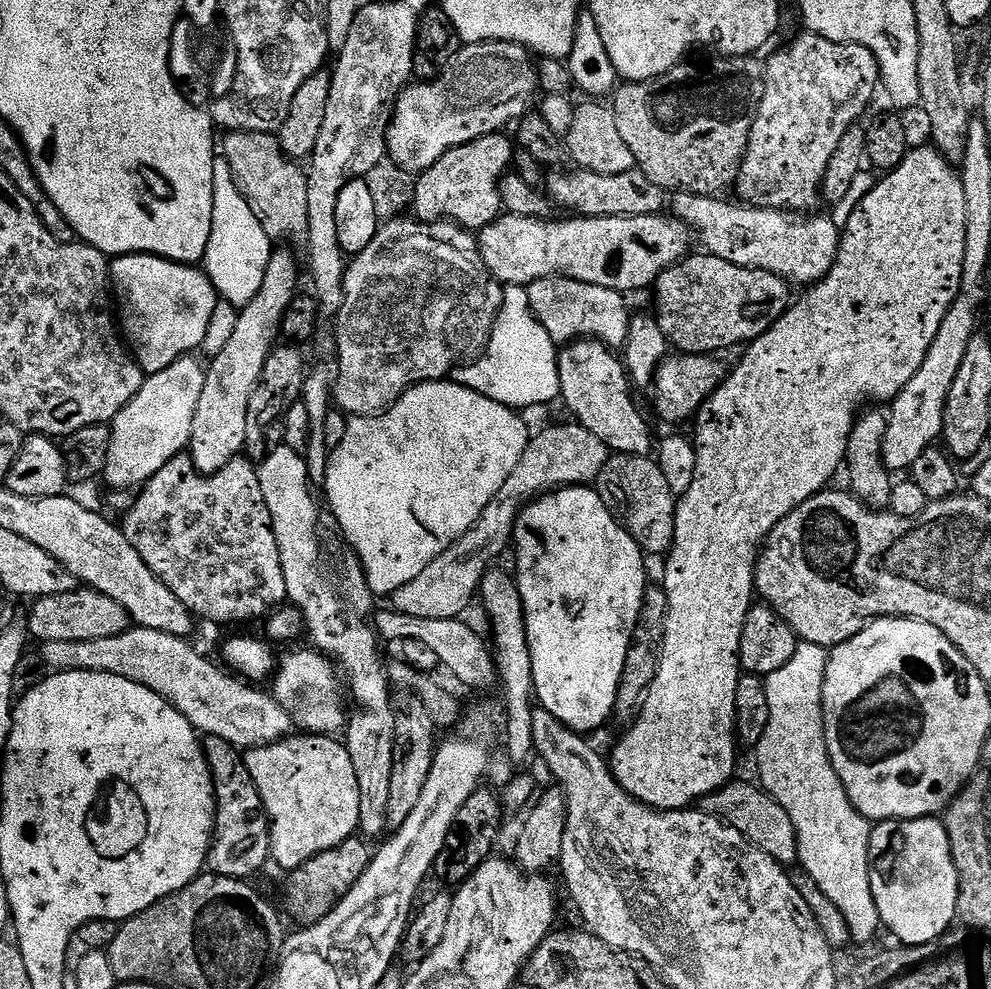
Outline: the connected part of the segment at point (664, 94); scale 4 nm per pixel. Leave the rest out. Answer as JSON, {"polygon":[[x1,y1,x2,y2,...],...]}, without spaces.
{"polygon":[[755,55,721,59,721,64,675,64,666,74,649,80,633,80,617,87,610,107,616,114,618,131,634,154,636,168,650,182,673,193,689,192,699,196,719,197,735,185,740,163,760,109,766,64]]}

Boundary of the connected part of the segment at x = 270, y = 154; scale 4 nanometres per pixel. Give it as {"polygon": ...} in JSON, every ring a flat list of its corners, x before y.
{"polygon":[[228,132,222,140,222,159,230,166,238,190,246,198,262,230,273,242,308,239,306,190,308,173,282,150,279,135,271,132]]}

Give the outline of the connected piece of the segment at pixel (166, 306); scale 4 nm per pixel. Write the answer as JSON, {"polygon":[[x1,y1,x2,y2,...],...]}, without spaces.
{"polygon":[[133,254,117,256,110,264,110,284,114,296,120,299,118,304,118,324,122,336,136,357,136,363,148,376,166,370,175,360,185,359,195,348,199,349,206,338,206,330,210,326,210,318,214,318,214,310,218,303,218,295,208,273,190,264,176,264,173,260,164,260,161,256]]}

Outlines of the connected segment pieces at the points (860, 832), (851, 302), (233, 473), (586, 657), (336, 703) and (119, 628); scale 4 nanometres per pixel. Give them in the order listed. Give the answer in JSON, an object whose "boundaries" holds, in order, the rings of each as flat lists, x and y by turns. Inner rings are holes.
{"boundaries":[[[797,643,794,650,794,658,790,658,790,662,786,662,786,666,782,666,782,670,774,670,774,674,766,677,764,685,766,686,766,698,770,698,770,723,766,726,766,734,762,734,762,738,754,746,756,752,756,768,760,771,759,787,763,788,773,796,786,810,786,814,790,814,790,822,794,822,794,830,798,834,798,848,800,854,798,857,799,867,809,872,810,877,818,882,819,889,822,890,826,897,838,906,846,924,849,926,849,934,851,939,857,944,868,944,876,936,876,931,881,931,882,921,878,914,878,906,874,902,873,891,870,886,870,862,868,861,868,851,870,850,870,840,873,825,866,819,861,812,850,802,850,798,846,794,846,790,842,786,842,782,838,778,838,774,834,770,834,766,830,762,830,754,826,746,826,738,824,737,824,707,822,706,822,686,826,678,826,666,828,665,829,649,822,646,814,646,813,644]],[[935,146,928,148,913,147,906,158,896,169,881,175,876,184,854,206,850,214,850,222,842,229,840,250,830,274,823,277,807,289,808,292,800,301,793,303,783,316,779,316,757,340,751,341,743,349,744,357,736,364,736,369,729,371,720,384,712,391,694,417,696,436,694,443,698,454,698,467,694,470,694,483,690,490,676,501,676,517,674,518,674,542,668,551,664,568,662,587,668,594,668,617,666,618,666,638,660,651,660,665,656,671,654,682,644,698,644,707,632,721,628,732,616,744,610,755,612,776,638,802,661,812,679,812,688,810,697,802,725,788,736,772,736,691,742,675,740,667,740,643,742,642,742,626,746,622,746,614,754,603,756,587,756,560,760,549,769,534,802,502,825,491,828,484,836,476,836,471,845,467,848,459,848,443,850,434,858,419,858,413,865,407,867,400,885,400,891,402,903,390,906,382,918,374,918,366,926,358,930,346,934,342,934,334,938,334,938,326,942,326,942,318,950,310,954,298,960,293,962,282,962,262,966,258,966,190,960,181,959,171,947,160]],[[181,454,170,462,166,462,166,466,162,466,162,470,158,470,158,474,154,474,154,478,150,478,142,485,138,492,140,497,137,500,135,497,131,501,128,511,123,513,122,531,130,542,130,546,134,546,134,550,138,550,142,562,146,562,146,566,150,566,150,570,155,576,162,582,166,582,166,586,170,586,170,590,174,590,178,602,182,602,182,606,186,606,197,621,209,620,212,624,244,624,247,620,260,622,288,600,286,578,282,574,282,562,278,554,278,542,274,538,270,510,266,510,266,498,262,498,262,482,257,469,257,465,249,460,247,455,241,454,235,456,226,466,222,466,222,470,218,470,218,474,203,476,201,472,196,471,191,455]],[[592,486,558,488,555,492,547,493,529,502,520,511,520,517,516,519,514,552,515,548,516,568,514,567,514,575,520,597,524,603,526,638,532,655,532,673,534,674,534,686,538,690,539,703,546,706,549,712,554,712,559,720,563,720,567,728,573,730,600,728,603,726,604,720,609,719,611,721,613,719,614,698,618,694,620,672,626,666,630,633,632,633,636,625,636,616,642,610,644,589,646,587,646,581,644,581,645,553,637,549,634,538,625,528,621,528,619,522,610,514,610,510,606,510,606,502,602,502,602,498,597,494,595,487]],[[307,651,279,657,278,667,270,680,270,694,280,703,282,710,290,714,297,729,313,736,335,737,347,729,350,719,350,711,344,705,346,692,342,687,341,677,340,680,336,677,337,665,325,653]],[[77,586,73,592,47,596,31,605,32,613,26,619,26,628,36,642,57,640,58,642,94,642,94,638,114,638,130,626,128,611,114,598,95,592,87,586]]]}

